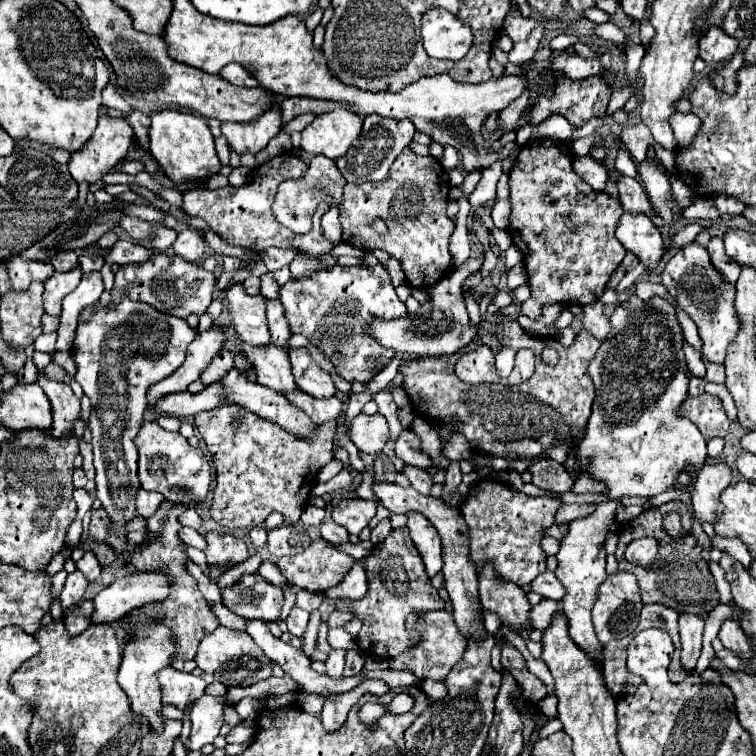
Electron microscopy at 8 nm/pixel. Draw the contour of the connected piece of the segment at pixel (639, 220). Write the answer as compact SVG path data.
M625 213L617 227L617 239L645 265L645 273L655 271L665 255L663 237L645 215Z

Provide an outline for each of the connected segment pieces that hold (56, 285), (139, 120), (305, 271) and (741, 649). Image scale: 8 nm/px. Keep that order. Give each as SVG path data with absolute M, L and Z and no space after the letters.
M77 265L71 271L65 271L65 273L53 273L53 277L49 277L45 281L45 293L43 293L43 299L47 301L45 303L45 313L61 315L63 297L79 285L81 277L83 277L81 265Z
M133 109L127 115L127 121L131 123L131 127L135 131L135 143L137 143L137 147L141 147L143 151L149 153L149 125L151 125L149 115L145 115L139 109Z
M297 253L295 259L291 261L289 269L291 271L291 279L303 279L303 277L311 277L317 271L323 269L331 269L337 265L337 257L335 255L323 255L323 257L309 257L309 255L301 255Z
M733 619L723 621L721 631L719 631L719 639L723 641L723 647L733 651L739 659L743 659L745 665L751 663L753 649L749 645L749 641L745 641L745 635L741 633L741 627L737 625L737 621L733 621Z

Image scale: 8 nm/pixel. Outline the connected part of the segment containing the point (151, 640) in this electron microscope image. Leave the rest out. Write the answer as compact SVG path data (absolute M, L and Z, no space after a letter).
M163 613L149 615L147 621L133 621L129 615L121 621L121 627L129 633L127 643L123 645L123 663L119 667L117 681L123 687L123 691L131 699L131 707L137 715L147 715L151 721L151 727L155 733L163 731L163 713L161 713L161 689L157 681L157 673L163 667L171 665L173 655L177 653L177 647L173 643L173 631L163 625L161 621L165 619Z

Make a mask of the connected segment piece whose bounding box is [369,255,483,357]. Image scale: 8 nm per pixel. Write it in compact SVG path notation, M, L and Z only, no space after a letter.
M477 255L475 259L467 259L457 271L451 271L447 277L437 281L437 285L431 287L431 297L427 303L419 307L415 315L409 315L407 319L397 321L373 321L369 333L373 333L375 341L379 341L383 347L407 353L411 357L441 357L441 355L453 355L455 351L467 347L471 341L481 337L481 327L473 325L469 319L469 313L465 309L465 301L461 295L461 287L469 273L477 271L483 263L483 255Z

